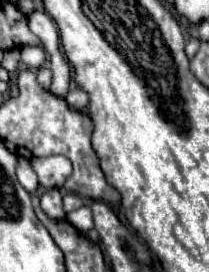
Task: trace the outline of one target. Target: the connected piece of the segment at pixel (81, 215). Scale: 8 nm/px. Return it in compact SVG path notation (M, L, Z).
M88 205L76 209L70 213L70 219L68 219L76 229L80 229L82 233L88 233L92 227L94 227L94 219L92 219L92 211Z

